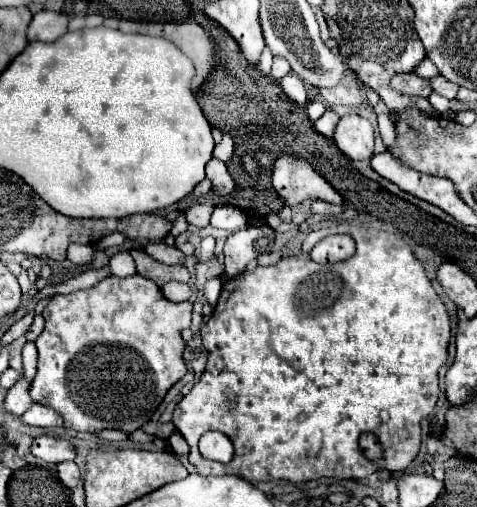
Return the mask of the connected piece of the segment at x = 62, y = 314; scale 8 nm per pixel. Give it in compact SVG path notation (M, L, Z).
M131 275L131 277L107 277L103 281L99 281L97 285L93 285L91 289L83 289L83 291L75 291L69 295L55 295L49 305L43 309L43 317L45 317L45 329L39 335L39 339L35 341L37 351L39 351L39 361L37 361L37 375L31 383L29 395L35 403L45 405L55 409L61 417L63 417L63 427L65 429L73 429L73 431L87 431L87 433L97 433L103 429L121 429L127 433L133 433L135 429L139 429L143 423L147 423L151 419L151 415L155 413L155 409L159 407L159 403L163 401L165 393L187 373L187 367L183 363L183 349L185 349L185 341L181 337L181 331L185 327L189 327L191 323L191 303L183 301L183 303L171 303L163 297L161 289L147 277L141 275Z

